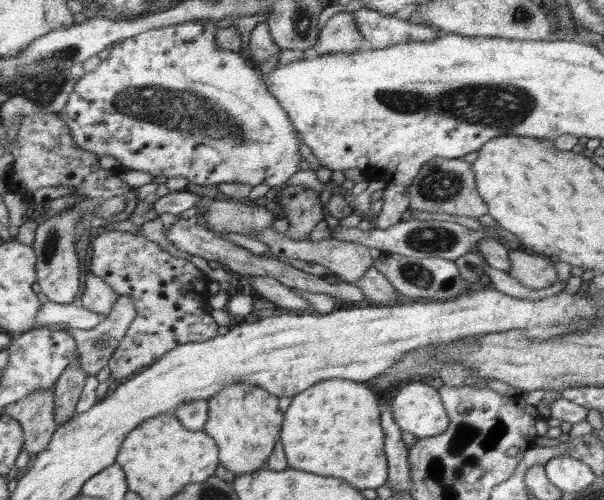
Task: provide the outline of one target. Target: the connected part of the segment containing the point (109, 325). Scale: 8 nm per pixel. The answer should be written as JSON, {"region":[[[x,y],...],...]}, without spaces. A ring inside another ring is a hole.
{"region":[[[118,296],[107,317],[92,329],[67,327],[65,332],[75,338],[80,367],[87,375],[97,376],[99,371],[109,365],[111,355],[118,343],[125,337],[136,309],[129,296]]]}

